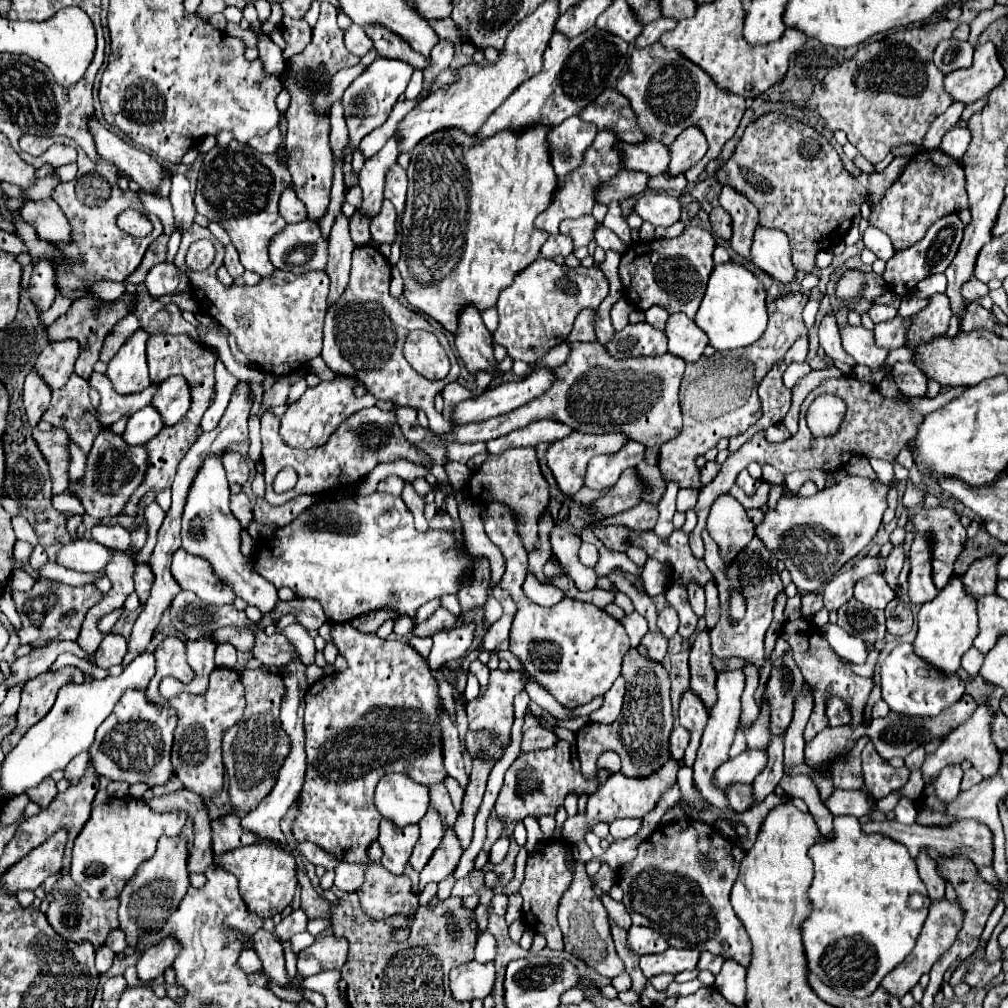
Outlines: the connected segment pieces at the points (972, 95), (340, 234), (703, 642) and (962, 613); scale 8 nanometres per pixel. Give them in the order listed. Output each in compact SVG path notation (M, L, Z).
M986 42L974 50L974 64L950 72L944 80L948 94L964 104L972 104L1004 80L1004 68L998 60L996 46Z
M340 212L330 232L330 256L328 256L328 266L326 266L326 274L330 278L328 306L332 306L342 296L348 284L352 250L354 250L354 242L348 232L348 218Z
M698 630L690 648L690 688L704 698L706 706L712 706L712 698L716 698L716 670L712 666L712 656L710 630Z
M954 576L938 596L924 604L918 612L918 634L914 640L914 650L926 662L932 662L936 668L944 668L944 672L958 672L962 654L972 646L978 630L978 614L976 614L976 598L964 590L962 576Z

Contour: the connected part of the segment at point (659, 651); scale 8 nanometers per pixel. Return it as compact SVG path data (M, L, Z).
M646 632L646 636L640 642L646 650L648 650L648 658L662 662L662 658L666 656L666 646L668 646L668 638L664 638L664 634L652 634Z

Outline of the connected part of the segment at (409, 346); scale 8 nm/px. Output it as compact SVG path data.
M412 330L404 342L404 356L425 378L440 380L450 371L450 361L438 338L426 330Z

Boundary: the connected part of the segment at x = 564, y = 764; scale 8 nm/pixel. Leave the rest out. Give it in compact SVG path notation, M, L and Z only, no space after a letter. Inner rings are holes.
M558 740L558 744L548 750L524 752L512 762L512 766L506 772L500 796L496 800L496 812L498 818L506 822L506 826L510 822L518 822L530 816L532 812L538 812L538 816L554 816L556 808L564 802L568 792L592 794L596 788L596 780L588 782L580 772L572 770L570 744L566 740Z

